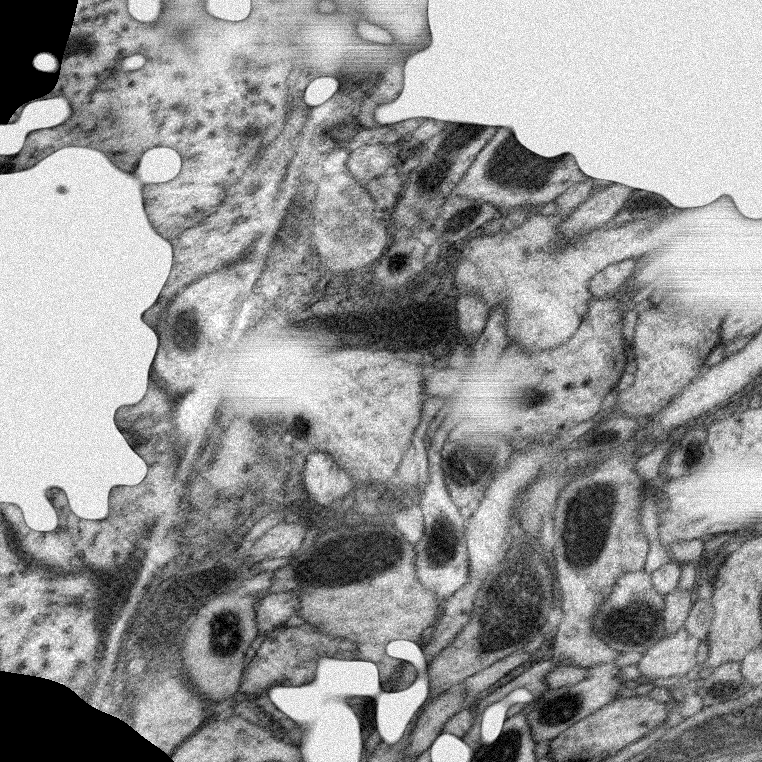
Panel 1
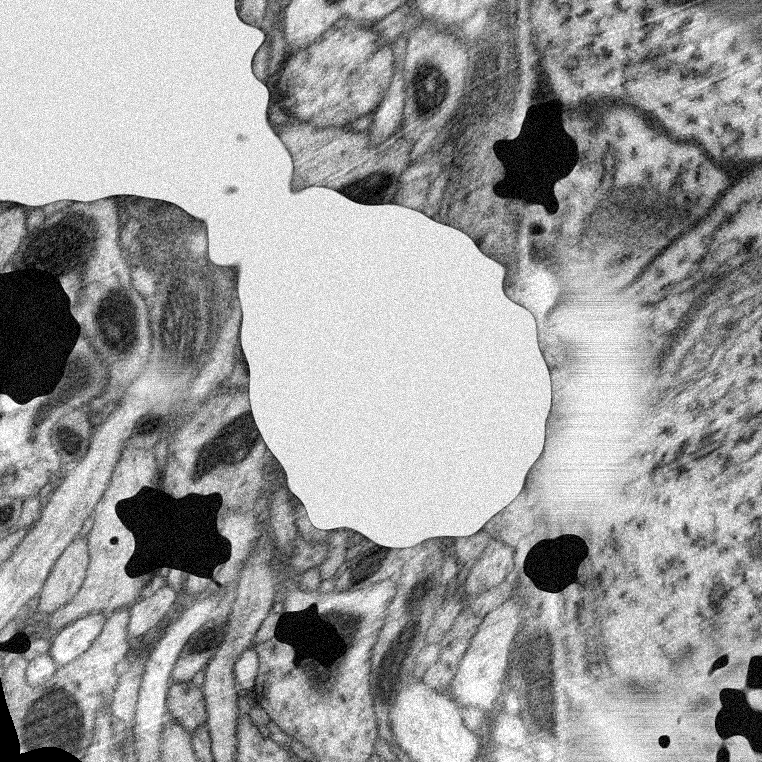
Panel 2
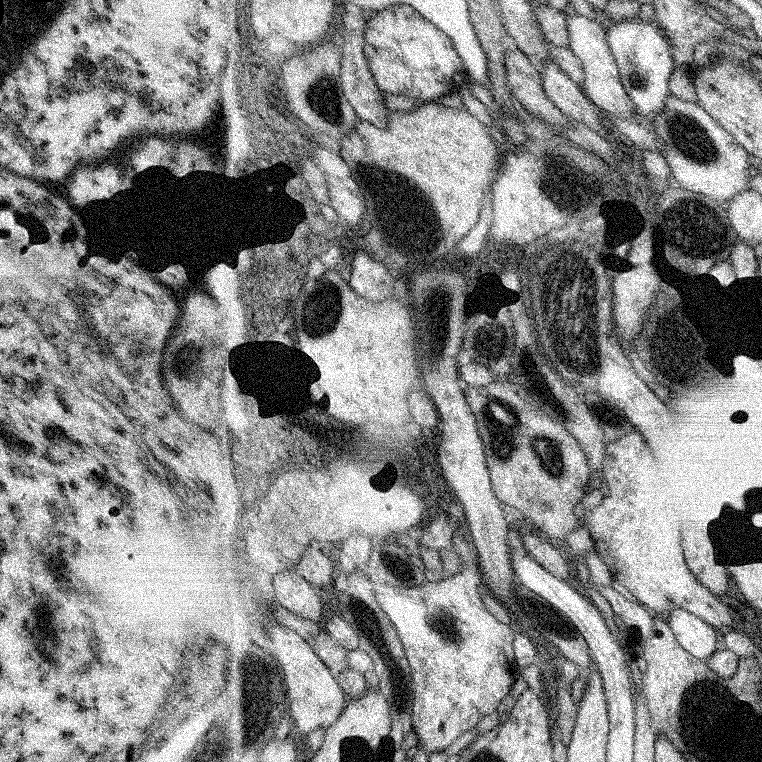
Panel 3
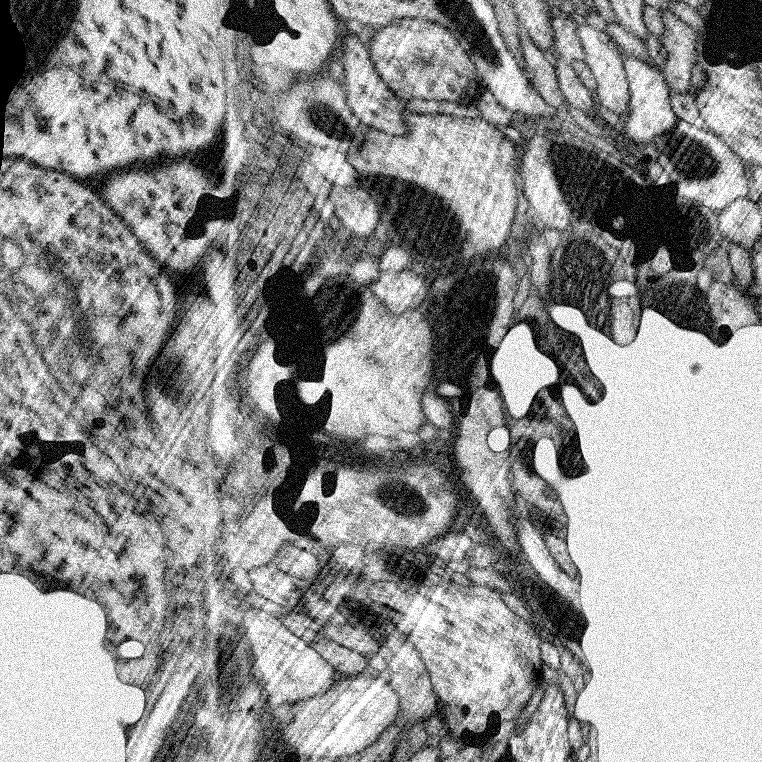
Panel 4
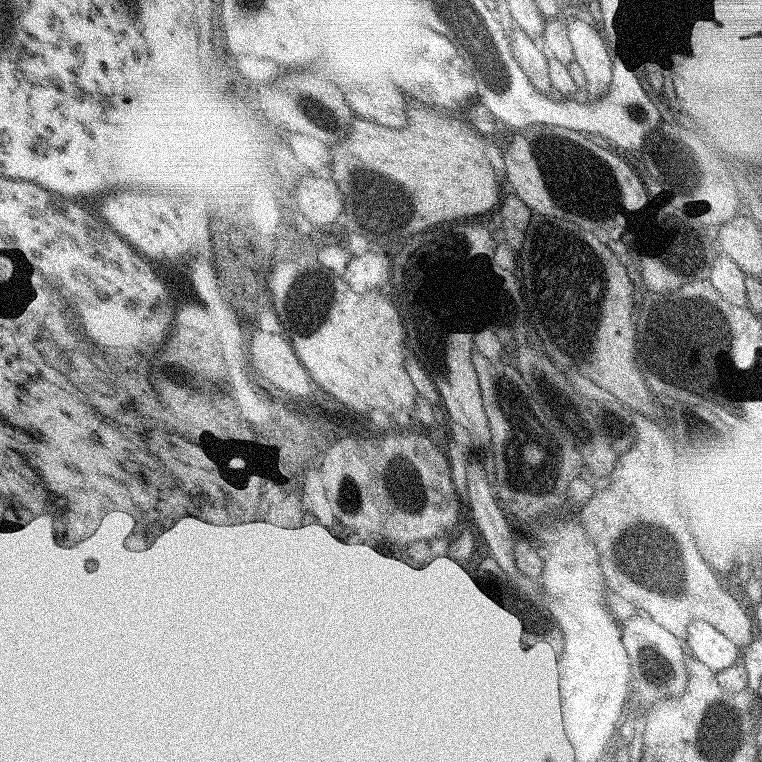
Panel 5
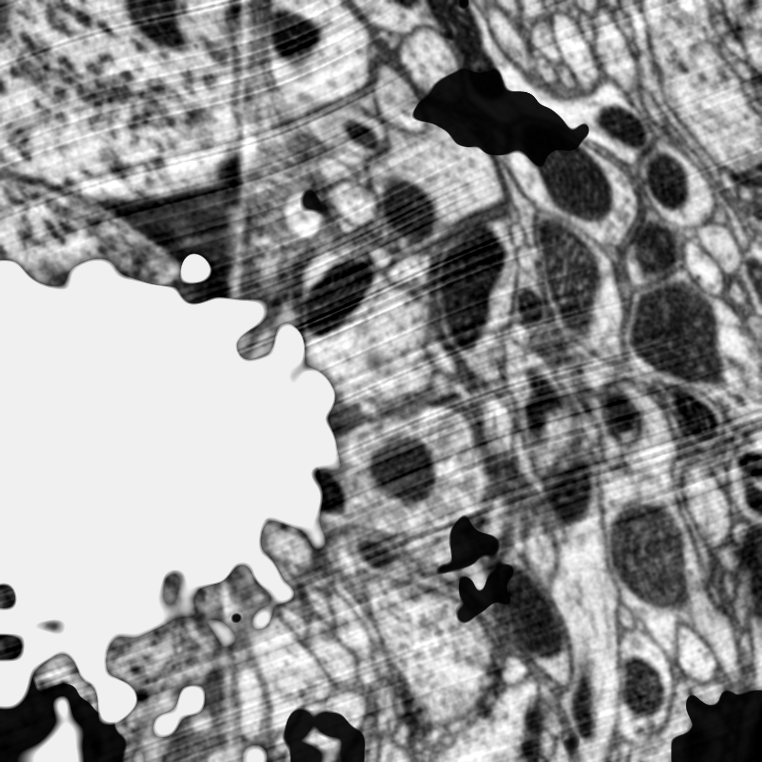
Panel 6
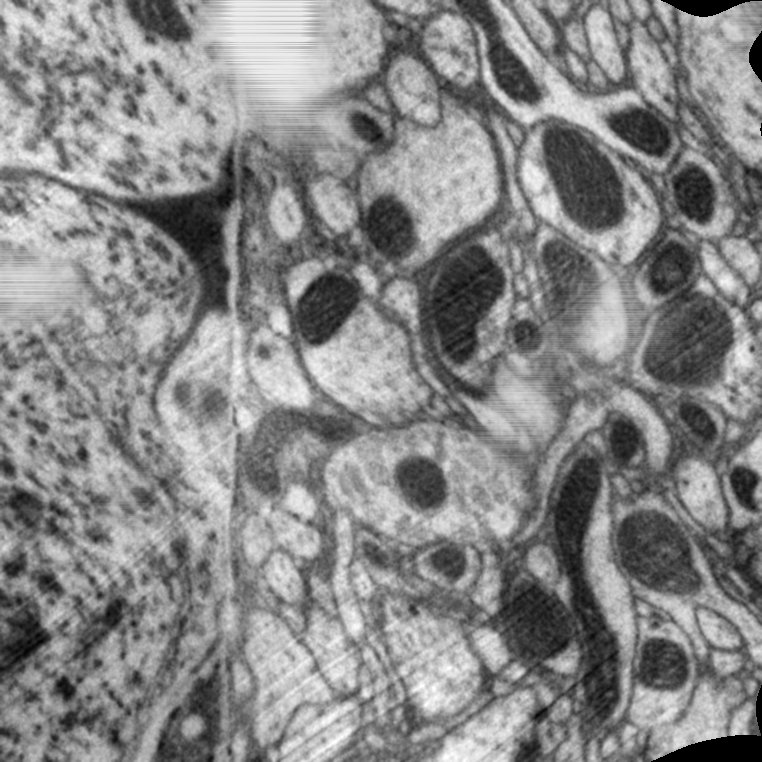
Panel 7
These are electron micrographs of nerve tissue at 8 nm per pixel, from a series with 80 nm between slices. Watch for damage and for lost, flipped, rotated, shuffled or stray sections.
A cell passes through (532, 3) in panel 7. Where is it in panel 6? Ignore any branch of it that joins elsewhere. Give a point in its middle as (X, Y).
(510, 38)

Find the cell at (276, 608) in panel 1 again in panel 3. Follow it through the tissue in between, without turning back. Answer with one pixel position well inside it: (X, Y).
(360, 85)

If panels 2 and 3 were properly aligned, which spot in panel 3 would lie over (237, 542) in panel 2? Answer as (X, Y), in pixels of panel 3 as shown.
(509, 528)

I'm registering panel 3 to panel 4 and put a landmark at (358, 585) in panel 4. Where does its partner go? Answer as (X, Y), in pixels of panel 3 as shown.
(364, 591)

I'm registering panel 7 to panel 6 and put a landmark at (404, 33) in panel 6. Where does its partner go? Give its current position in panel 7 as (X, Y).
(418, 16)

